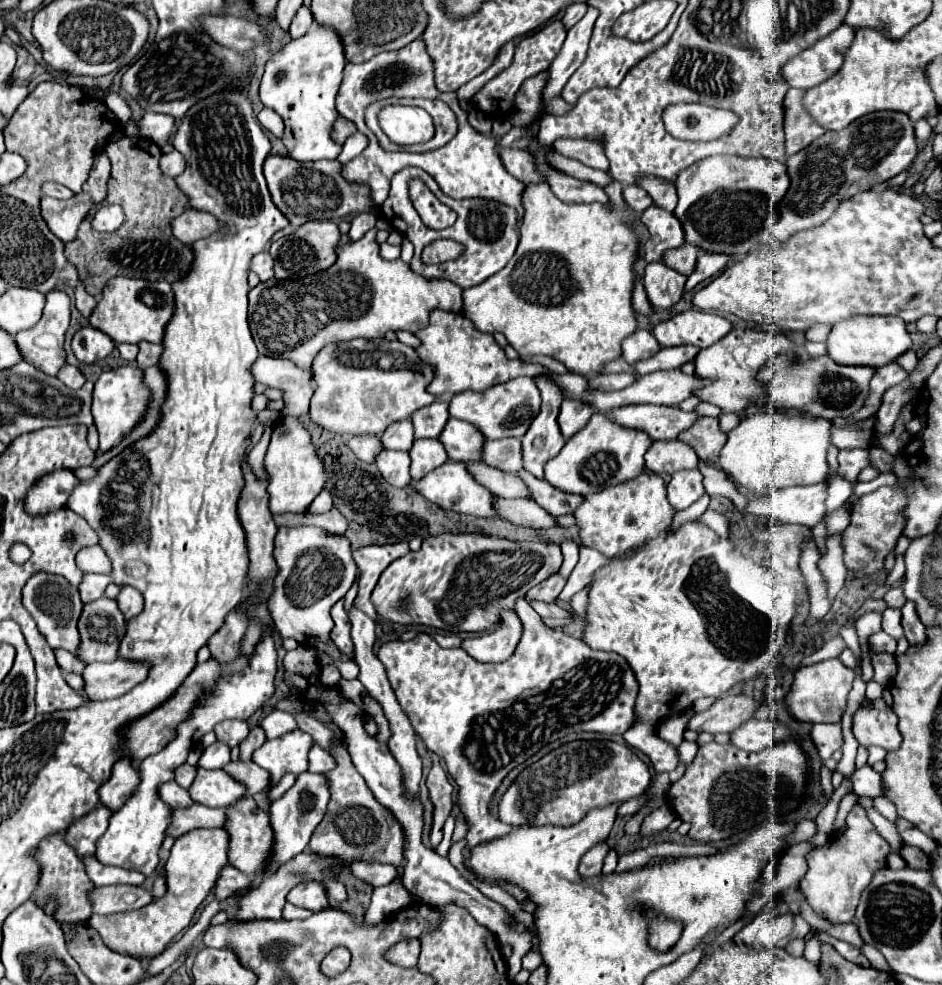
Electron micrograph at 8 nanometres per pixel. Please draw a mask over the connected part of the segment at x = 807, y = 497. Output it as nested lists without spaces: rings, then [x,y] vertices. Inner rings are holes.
[[[819,482],[813,486],[777,490],[773,494],[749,500],[743,512],[755,516],[771,516],[783,522],[813,528],[825,514],[825,498],[827,498],[827,484]]]

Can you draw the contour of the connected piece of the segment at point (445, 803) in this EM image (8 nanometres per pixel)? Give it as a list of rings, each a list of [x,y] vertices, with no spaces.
[[[429,749],[427,750],[430,759],[433,761],[433,768],[427,776],[427,788],[431,794],[431,800],[435,804],[435,818],[433,818],[433,828],[431,828],[431,844],[433,848],[439,846],[443,838],[443,824],[449,818],[455,802],[453,802],[453,786],[445,774],[445,770],[439,764],[440,758]]]

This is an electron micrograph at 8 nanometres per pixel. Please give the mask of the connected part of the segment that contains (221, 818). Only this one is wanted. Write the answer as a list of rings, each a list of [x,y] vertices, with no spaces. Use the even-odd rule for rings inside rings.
[[[193,804],[187,810],[173,810],[173,822],[167,828],[167,834],[179,838],[197,828],[225,828],[225,812],[207,808],[201,804]]]

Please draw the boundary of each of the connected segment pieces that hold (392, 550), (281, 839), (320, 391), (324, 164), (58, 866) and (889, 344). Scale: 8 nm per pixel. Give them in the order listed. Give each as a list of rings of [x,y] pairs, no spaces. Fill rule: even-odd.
[[[407,542],[397,544],[385,544],[385,546],[365,546],[353,552],[353,558],[357,562],[357,568],[363,572],[359,580],[359,594],[355,598],[355,606],[361,610],[367,610],[367,614],[379,622],[379,614],[371,602],[371,592],[381,576],[381,572],[397,558],[405,556],[409,552]]]
[[[303,772],[297,776],[297,782],[281,798],[277,798],[271,804],[269,816],[271,816],[271,826],[275,830],[275,846],[273,846],[269,870],[277,870],[281,864],[289,862],[291,858],[295,858],[297,854],[301,854],[307,848],[313,830],[317,828],[317,824],[323,820],[323,816],[327,812],[329,798],[331,798],[331,794],[329,794],[325,774]]]
[[[357,338],[353,342],[337,342],[325,346],[315,362],[313,362],[313,380],[317,384],[315,394],[311,398],[311,420],[323,426],[325,430],[331,430],[335,434],[375,434],[381,436],[383,430],[399,420],[411,418],[411,414],[419,408],[425,408],[433,404],[437,398],[427,392],[427,386],[431,384],[433,370],[431,366],[419,362],[419,354],[415,354],[413,348],[401,344],[401,342],[389,342],[389,340],[363,340]]]
[[[267,156],[263,166],[271,198],[275,206],[297,228],[309,220],[339,220],[347,214],[373,212],[369,190],[363,184],[349,184],[341,178],[341,164],[337,160],[295,162],[289,156]]]
[[[53,834],[51,838],[45,838],[39,844],[37,860],[41,864],[41,878],[39,878],[39,888],[33,894],[33,902],[37,906],[43,906],[47,900],[55,898],[59,904],[55,912],[55,920],[61,924],[89,920],[93,910],[91,910],[91,902],[87,900],[87,894],[95,890],[95,884],[87,878],[87,872],[83,870],[83,862],[77,858],[73,848],[65,844],[63,834]]]
[[[853,316],[833,326],[827,340],[827,352],[835,362],[845,366],[879,368],[895,362],[901,354],[911,350],[911,344],[907,324],[899,316]]]

